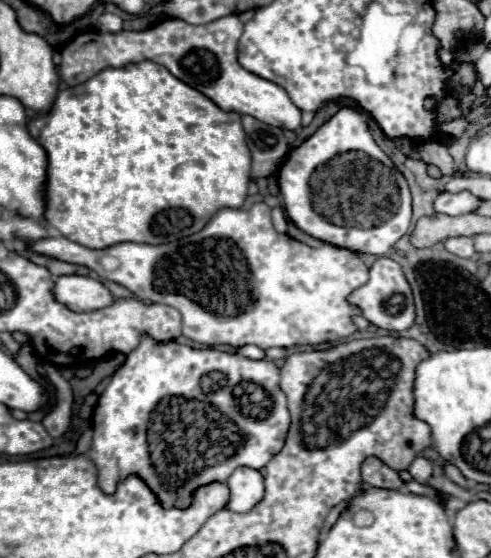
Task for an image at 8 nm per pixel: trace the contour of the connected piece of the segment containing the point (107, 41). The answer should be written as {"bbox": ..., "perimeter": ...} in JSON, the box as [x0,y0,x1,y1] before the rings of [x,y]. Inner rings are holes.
{"bbox":[59,16,301,130],"perimeter":[[[225,16],[221,20],[213,20],[203,26],[193,26],[179,18],[167,18],[161,24],[139,32],[133,30],[121,30],[119,34],[83,32],[65,46],[59,74],[69,86],[79,86],[81,82],[87,82],[97,72],[101,72],[103,68],[153,60],[157,64],[163,64],[181,82],[193,88],[197,86],[199,92],[203,92],[223,110],[249,114],[253,118],[261,118],[261,122],[269,122],[271,126],[281,126],[283,130],[285,128],[297,130],[301,126],[301,110],[293,106],[285,90],[275,82],[259,78],[257,74],[239,66],[237,40],[241,32],[243,24],[237,16]],[[219,30],[227,34],[225,42],[215,40],[213,34]]]}

